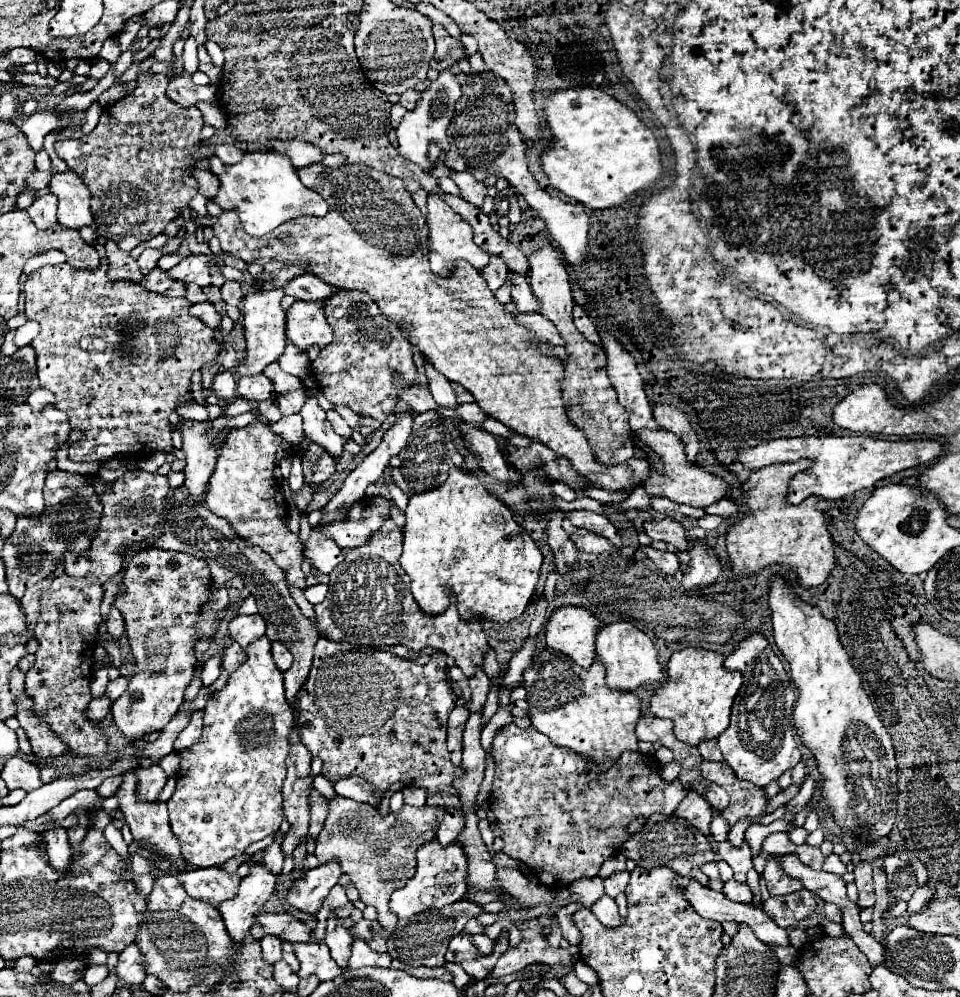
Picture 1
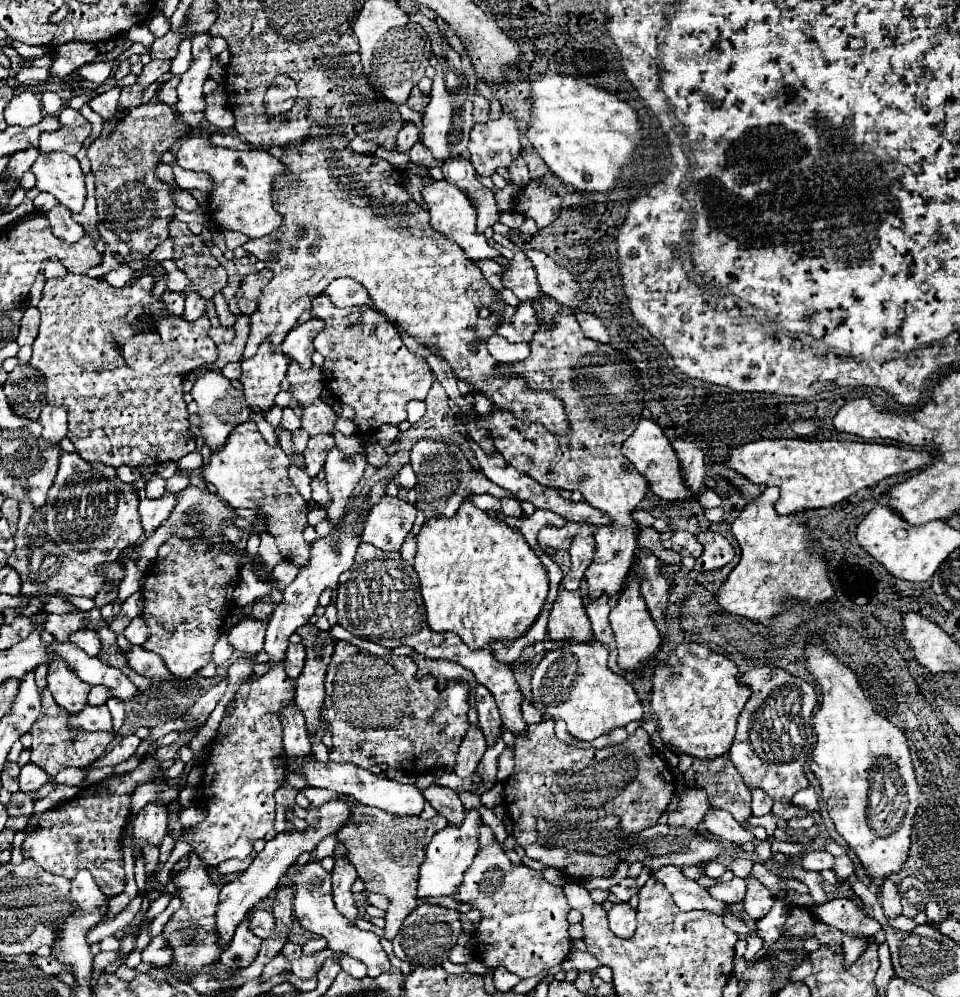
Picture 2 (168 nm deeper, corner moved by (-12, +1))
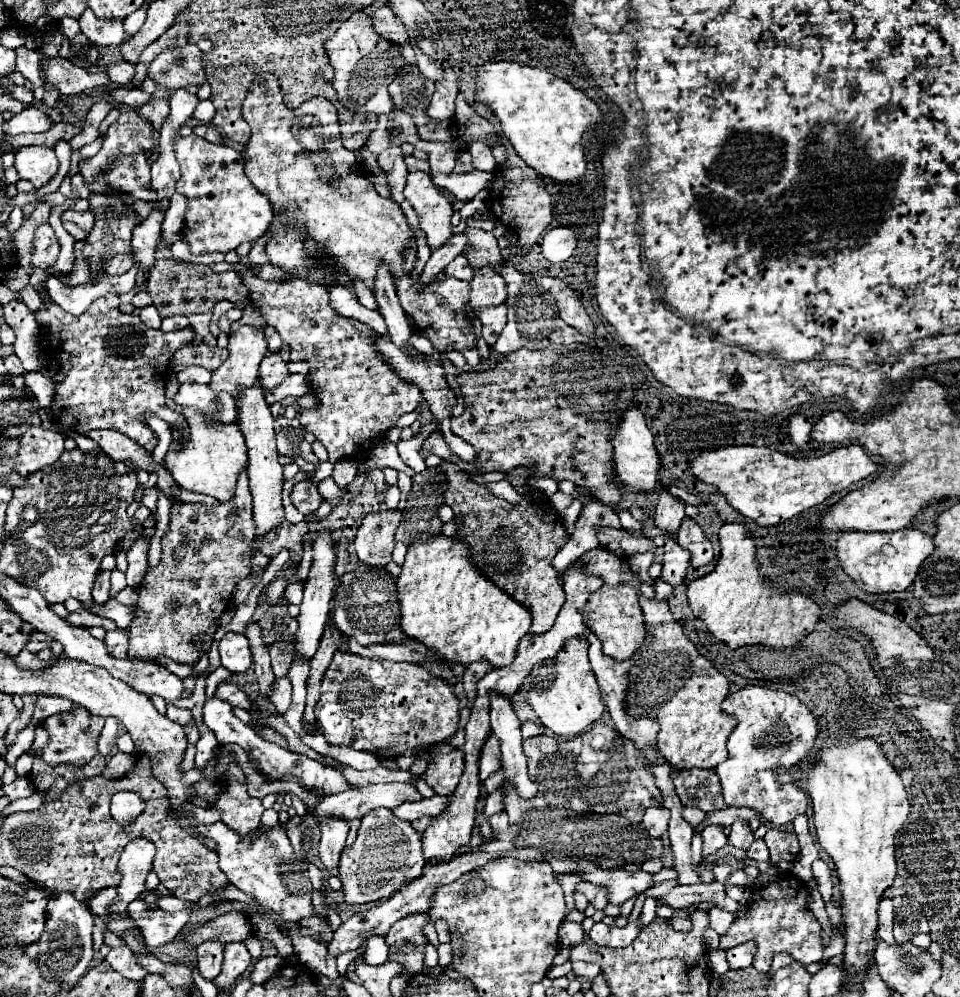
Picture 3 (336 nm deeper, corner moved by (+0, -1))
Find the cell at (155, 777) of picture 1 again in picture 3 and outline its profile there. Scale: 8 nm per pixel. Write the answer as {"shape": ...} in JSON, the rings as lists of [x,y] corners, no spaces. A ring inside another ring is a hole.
{"shape":[[[133,838],[121,852],[121,858],[119,858],[119,874],[123,876],[121,878],[121,884],[117,886],[117,900],[113,902],[113,906],[109,908],[109,914],[115,918],[115,916],[125,916],[127,914],[127,904],[135,898],[141,896],[141,892],[145,890],[145,876],[147,872],[151,870],[151,864],[153,864],[153,856],[155,856],[155,844],[145,840],[145,838]]]}

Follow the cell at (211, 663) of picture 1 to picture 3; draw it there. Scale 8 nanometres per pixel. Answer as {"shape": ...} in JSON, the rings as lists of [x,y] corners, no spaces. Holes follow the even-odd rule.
{"shape":[[[167,657],[157,658],[157,660],[147,660],[147,661],[155,662],[160,666],[167,668],[167,670],[169,670],[171,673],[175,674],[176,676],[180,677],[181,679],[189,677],[193,672],[193,668],[191,666],[177,664],[175,661]]]}

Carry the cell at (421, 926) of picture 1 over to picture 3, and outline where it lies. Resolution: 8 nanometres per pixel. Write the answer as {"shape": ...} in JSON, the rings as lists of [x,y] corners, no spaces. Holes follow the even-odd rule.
{"shape":[[[415,912],[397,920],[385,936],[389,946],[389,960],[399,962],[409,974],[419,974],[425,968],[423,956],[425,944],[429,940],[423,934],[423,926],[427,922],[429,916],[425,912]]]}

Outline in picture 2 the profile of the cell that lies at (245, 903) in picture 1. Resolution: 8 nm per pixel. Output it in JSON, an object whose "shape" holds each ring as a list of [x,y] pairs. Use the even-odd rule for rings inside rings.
{"shape":[[[245,918],[245,922],[241,922],[241,926],[237,926],[235,930],[229,950],[221,954],[221,962],[229,968],[247,968],[259,954],[259,948],[261,948],[261,940],[249,930]]]}

